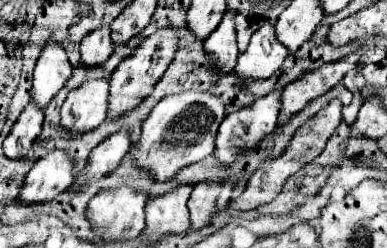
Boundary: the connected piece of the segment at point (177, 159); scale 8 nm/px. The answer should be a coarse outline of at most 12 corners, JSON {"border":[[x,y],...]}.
{"border":[[162,99],[128,153],[154,181],[214,151],[224,105]]}

